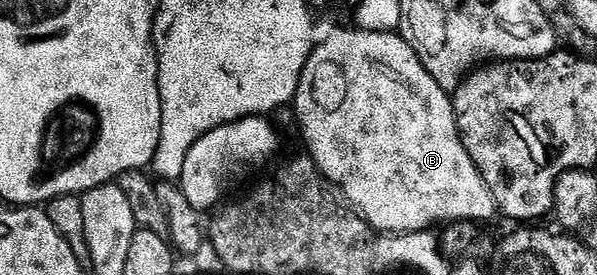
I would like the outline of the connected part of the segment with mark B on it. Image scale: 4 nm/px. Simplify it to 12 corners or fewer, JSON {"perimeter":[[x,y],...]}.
{"perimeter":[[397,32],[303,68],[308,157],[386,235],[498,217]]}

